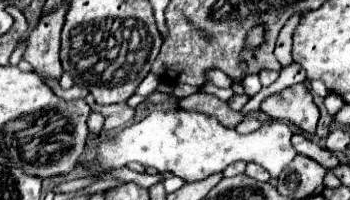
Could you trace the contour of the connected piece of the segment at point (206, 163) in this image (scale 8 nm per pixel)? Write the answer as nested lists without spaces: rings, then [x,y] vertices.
[[[168,109],[154,111],[142,121],[122,129],[114,137],[98,139],[98,165],[104,169],[118,169],[130,161],[138,161],[144,167],[154,167],[160,173],[174,173],[182,177],[186,183],[200,181],[212,173],[224,171],[234,161],[254,161],[262,165],[270,177],[278,177],[282,169],[296,157],[296,151],[290,143],[292,131],[286,123],[264,123],[258,131],[240,135],[234,129],[220,125],[214,117],[196,111]]]

